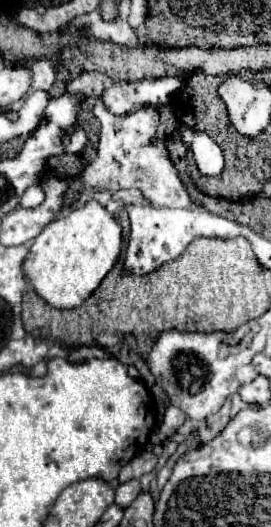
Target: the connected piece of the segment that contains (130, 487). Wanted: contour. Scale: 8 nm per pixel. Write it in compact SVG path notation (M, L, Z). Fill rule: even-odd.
M128 480L128 482L124 482L116 488L116 504L126 508L128 504L132 504L136 500L138 494L140 494L140 482L138 480Z

